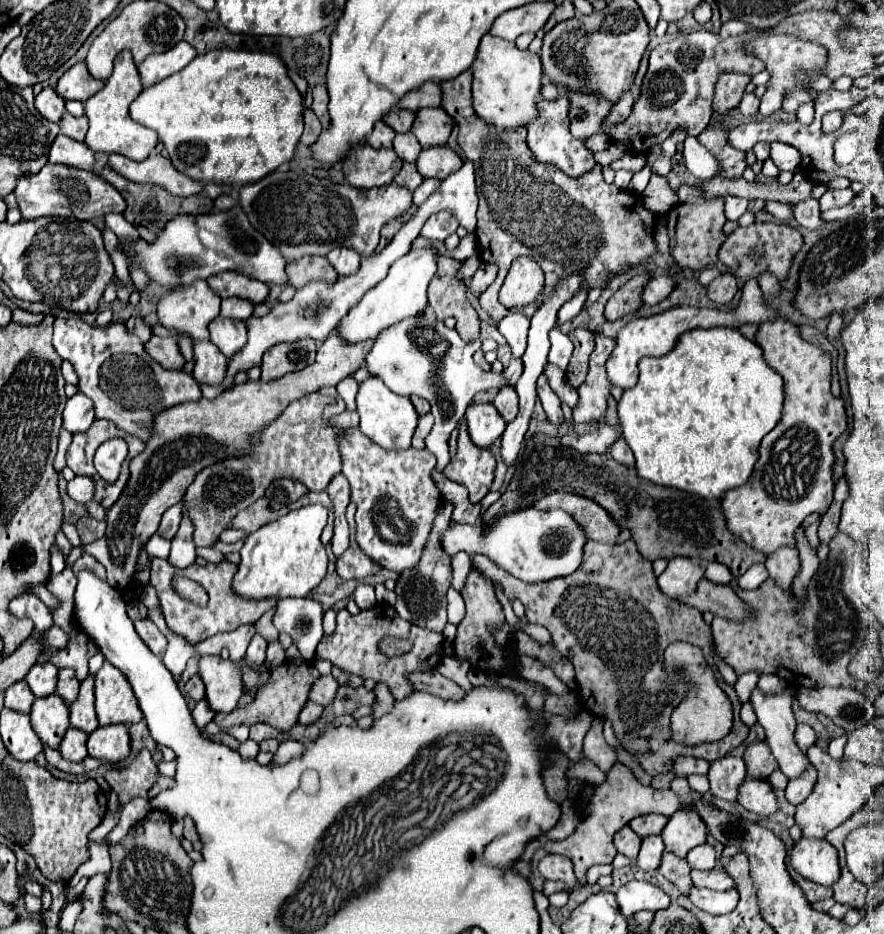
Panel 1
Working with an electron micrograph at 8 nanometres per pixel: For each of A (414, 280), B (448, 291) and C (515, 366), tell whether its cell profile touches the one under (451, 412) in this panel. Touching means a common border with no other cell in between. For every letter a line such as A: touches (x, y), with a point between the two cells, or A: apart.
A: touches (396, 323)
B: touches (463, 338)
C: touches (505, 378)

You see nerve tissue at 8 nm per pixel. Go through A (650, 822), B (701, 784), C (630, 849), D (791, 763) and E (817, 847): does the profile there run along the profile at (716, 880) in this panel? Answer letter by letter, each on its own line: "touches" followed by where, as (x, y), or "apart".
A: apart
B: apart
C: apart
D: apart
E: apart

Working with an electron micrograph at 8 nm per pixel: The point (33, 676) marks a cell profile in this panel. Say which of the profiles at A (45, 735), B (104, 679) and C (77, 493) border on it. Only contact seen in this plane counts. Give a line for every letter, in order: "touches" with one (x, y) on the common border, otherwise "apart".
A: touches (46, 695)
B: apart
C: apart

